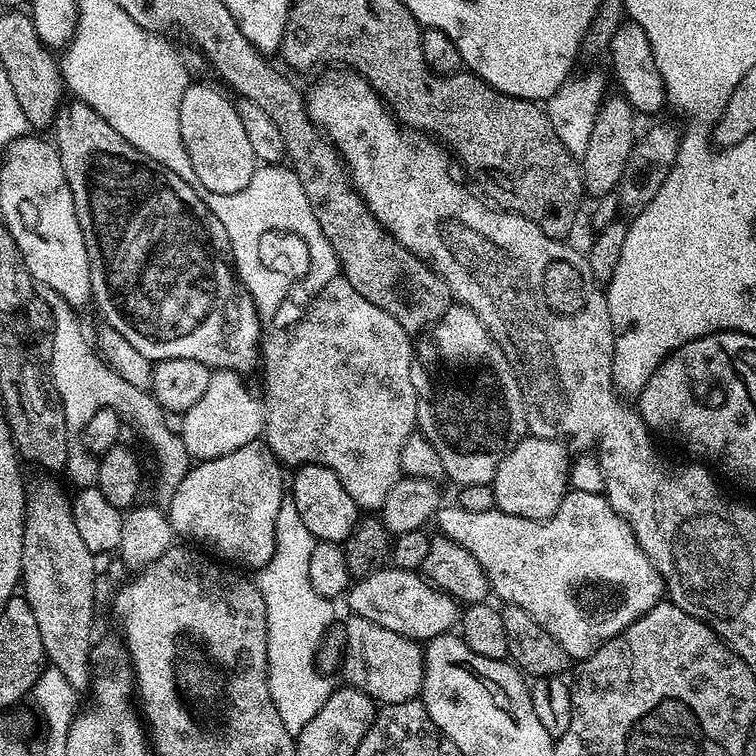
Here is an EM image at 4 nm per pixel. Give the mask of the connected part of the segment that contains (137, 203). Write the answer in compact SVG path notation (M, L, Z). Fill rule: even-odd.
M83 102L65 103L56 117L54 125L54 143L62 158L62 170L66 170L66 182L70 182L70 190L74 194L74 210L78 214L78 222L84 231L86 246L88 247L88 261L90 262L90 274L92 275L92 294L94 304L100 307L104 315L103 323L113 328L130 342L134 349L149 358L156 360L169 360L170 358L194 358L194 362L202 362L207 368L225 368L231 372L248 374L252 367L257 367L262 356L262 335L260 327L262 321L250 295L245 288L238 283L236 269L232 262L232 247L226 229L218 218L202 202L199 192L195 192L178 174L174 174L168 168L164 168L158 162L154 162L146 154L142 154L106 118L98 115L89 104Z

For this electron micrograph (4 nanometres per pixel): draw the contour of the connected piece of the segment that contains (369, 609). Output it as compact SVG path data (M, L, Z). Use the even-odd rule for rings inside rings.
M385 566L366 578L356 580L346 593L346 601L352 609L351 615L361 616L370 622L378 622L378 626L386 626L386 630L394 630L394 634L402 634L407 640L427 642L435 636L451 633L457 627L462 615L462 608L453 596L429 584L420 572L407 572L401 568Z

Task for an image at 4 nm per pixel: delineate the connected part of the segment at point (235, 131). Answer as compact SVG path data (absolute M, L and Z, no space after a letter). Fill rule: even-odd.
M189 83L180 107L180 129L186 154L190 154L190 166L194 166L194 174L198 174L198 182L206 190L214 190L214 194L238 194L254 178L258 161L254 146L250 146L250 134L242 126L240 109L218 89Z

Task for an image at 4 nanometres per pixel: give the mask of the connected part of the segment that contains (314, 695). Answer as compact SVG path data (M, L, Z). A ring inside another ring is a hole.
M285 495L276 519L276 549L274 558L259 569L254 583L265 600L268 619L268 682L270 694L286 730L298 734L322 710L326 698L334 691L322 673L316 669L316 651L328 632L336 612L333 601L324 599L310 586L310 554L317 544L315 536L306 530L292 495Z

